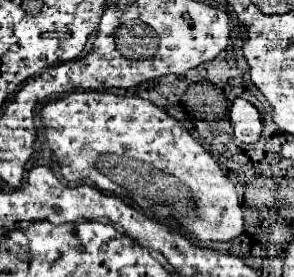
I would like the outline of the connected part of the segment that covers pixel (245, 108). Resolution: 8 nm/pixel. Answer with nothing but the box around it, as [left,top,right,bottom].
[229,96,263,144]

